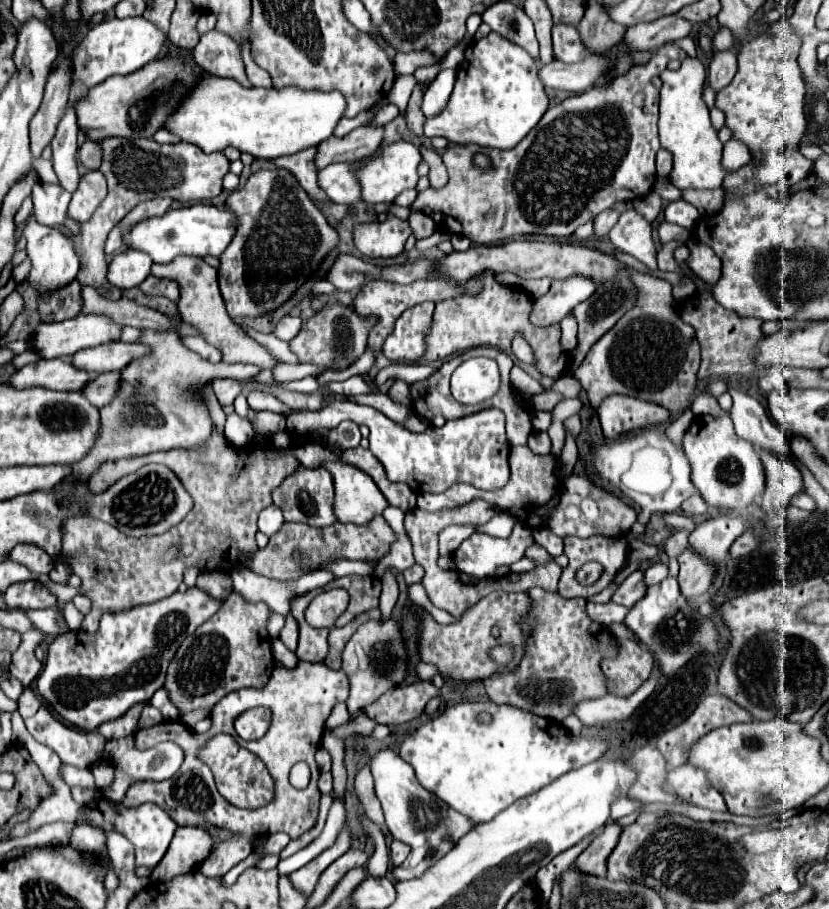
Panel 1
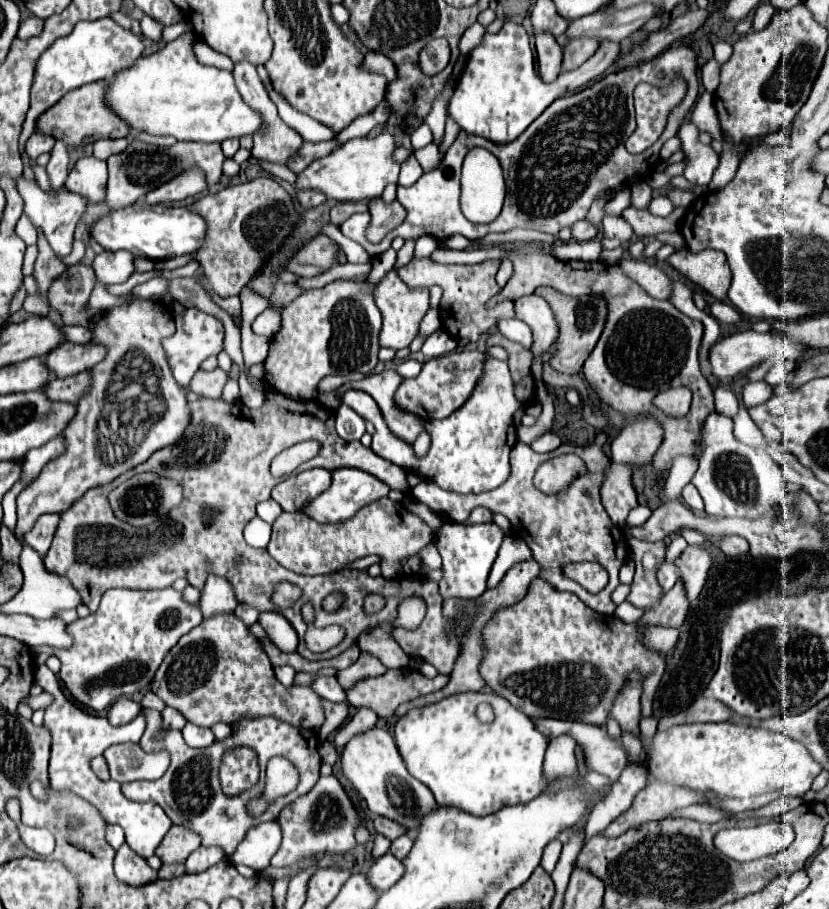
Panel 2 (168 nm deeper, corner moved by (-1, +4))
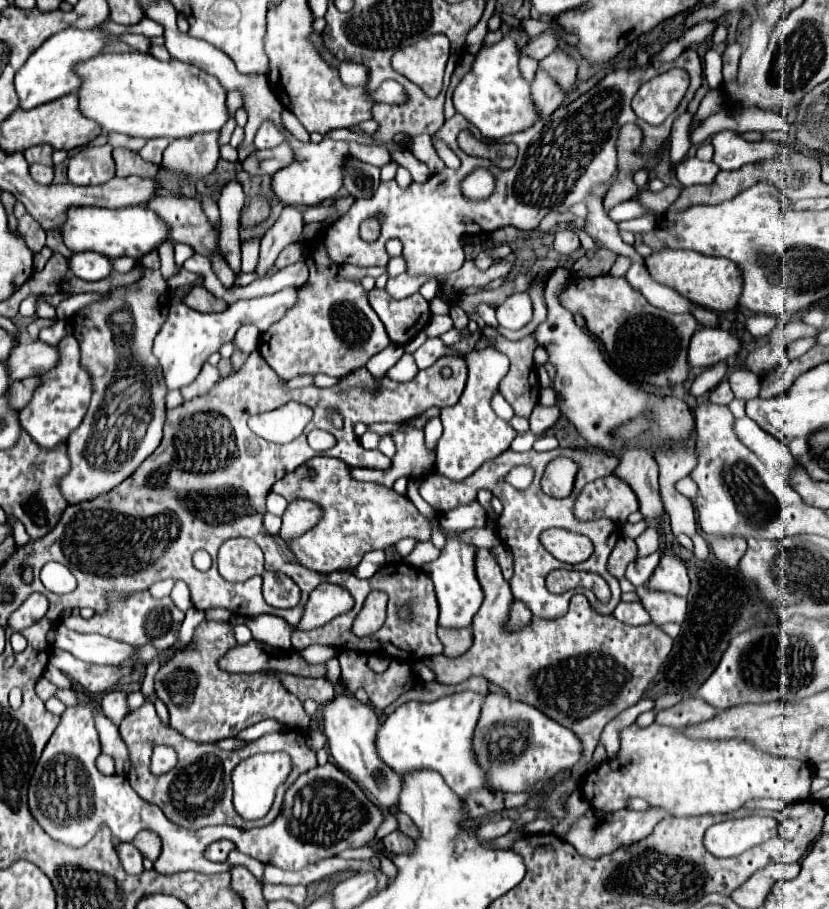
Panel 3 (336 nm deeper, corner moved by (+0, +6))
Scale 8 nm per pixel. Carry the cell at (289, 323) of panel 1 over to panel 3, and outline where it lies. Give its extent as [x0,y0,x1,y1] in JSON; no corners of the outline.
[233,325,259,353]

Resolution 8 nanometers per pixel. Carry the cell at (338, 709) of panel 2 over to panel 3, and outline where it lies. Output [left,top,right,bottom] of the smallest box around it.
[277,673,335,705]

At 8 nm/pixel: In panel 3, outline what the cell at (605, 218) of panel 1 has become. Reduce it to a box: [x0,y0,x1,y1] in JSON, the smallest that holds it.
[553,231,581,257]

